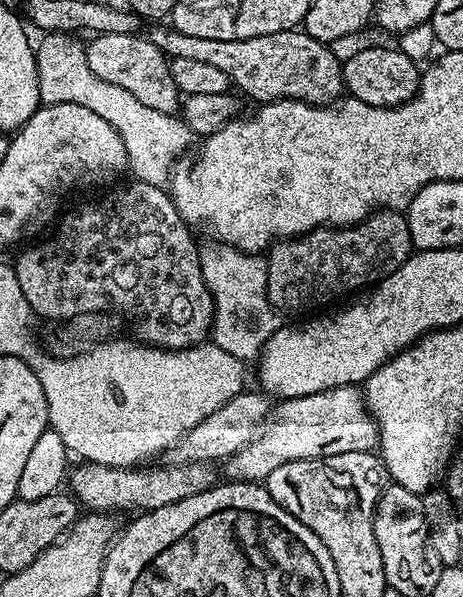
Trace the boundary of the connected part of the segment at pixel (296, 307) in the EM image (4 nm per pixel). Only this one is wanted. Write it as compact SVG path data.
M396 209L377 210L355 225L344 225L339 229L312 229L299 237L281 238L271 244L266 255L268 300L281 312L308 311L311 307L320 307L323 303L346 294L347 291L356 291L359 287L368 289L381 279L390 277L408 260L413 251L408 220Z

